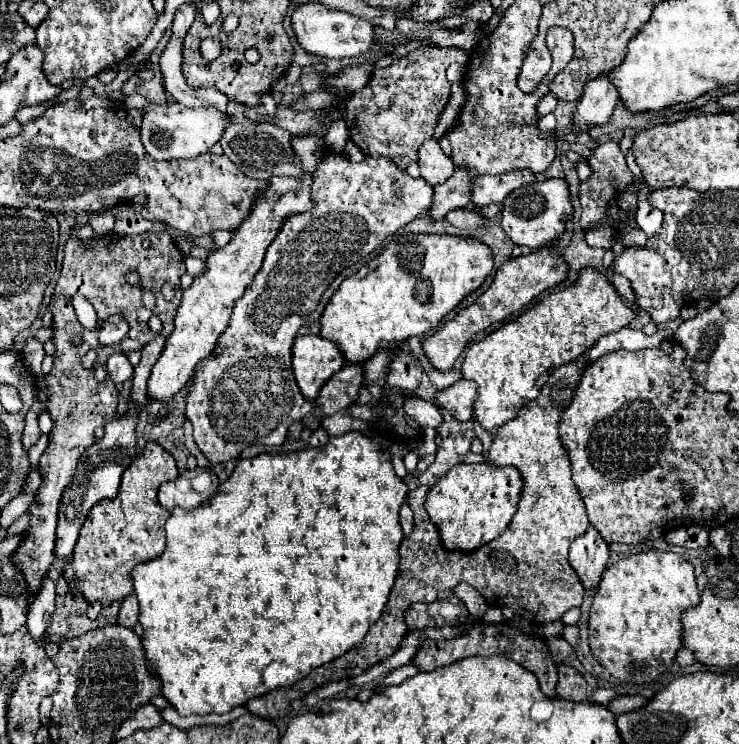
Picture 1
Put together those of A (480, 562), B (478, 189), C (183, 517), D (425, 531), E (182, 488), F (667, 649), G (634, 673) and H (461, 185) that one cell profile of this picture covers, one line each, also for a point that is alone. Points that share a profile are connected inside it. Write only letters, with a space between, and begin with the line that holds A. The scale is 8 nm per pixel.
A D
B
C
E
F G
H

